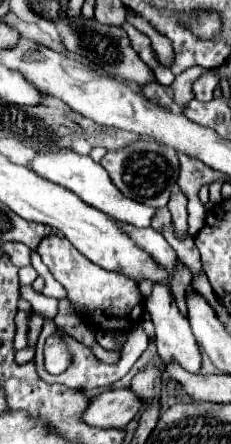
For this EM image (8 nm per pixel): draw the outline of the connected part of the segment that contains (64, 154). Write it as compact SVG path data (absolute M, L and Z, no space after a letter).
M58 149L58 151L40 151L38 157L30 163L32 171L36 171L40 177L56 183L56 185L62 185L66 189L70 189L72 193L76 193L86 205L90 207L96 207L100 209L102 213L106 213L108 217L116 219L116 221L122 221L122 223L128 223L128 225L134 225L134 227L150 227L152 223L152 217L156 215L156 209L154 207L148 207L148 205L142 205L134 199L128 199L124 197L118 187L112 183L112 179L108 177L108 173L104 171L104 167L100 163L94 163L90 157L84 157L84 155L78 155L76 151L72 149Z

